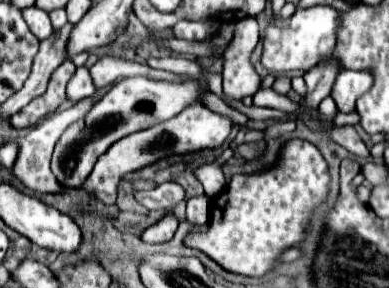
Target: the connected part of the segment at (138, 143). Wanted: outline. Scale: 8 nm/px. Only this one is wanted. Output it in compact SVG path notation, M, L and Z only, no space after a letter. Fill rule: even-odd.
M195 101L191 105L187 105L179 115L175 115L173 119L167 119L155 127L149 127L145 131L137 131L131 133L123 139L119 139L117 143L113 143L113 147L103 153L99 157L99 161L95 163L91 175L85 181L85 191L95 195L101 203L105 205L115 205L117 201L117 187L119 181L133 171L139 171L147 165L153 165L165 157L171 155L187 155L187 153L195 153L195 151L203 151L203 149L217 149L221 147L229 133L233 129L233 119L221 113L213 113L209 111L203 103Z

